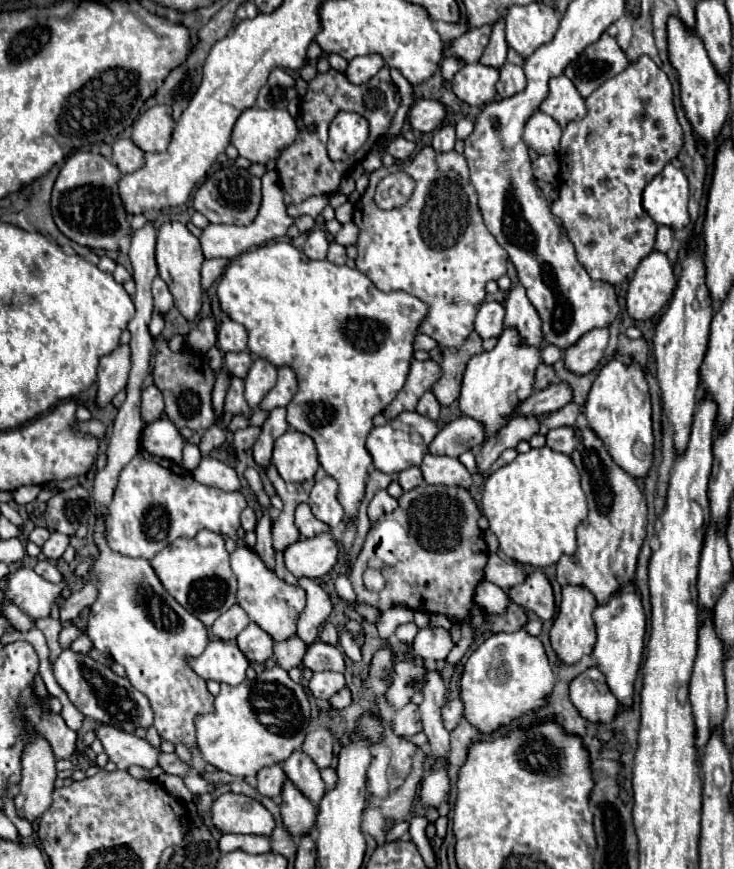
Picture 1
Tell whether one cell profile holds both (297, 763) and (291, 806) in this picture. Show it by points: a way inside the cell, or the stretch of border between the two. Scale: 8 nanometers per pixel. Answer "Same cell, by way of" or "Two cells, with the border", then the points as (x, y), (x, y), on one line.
Two cells, with the border (287, 777), (316, 806)

